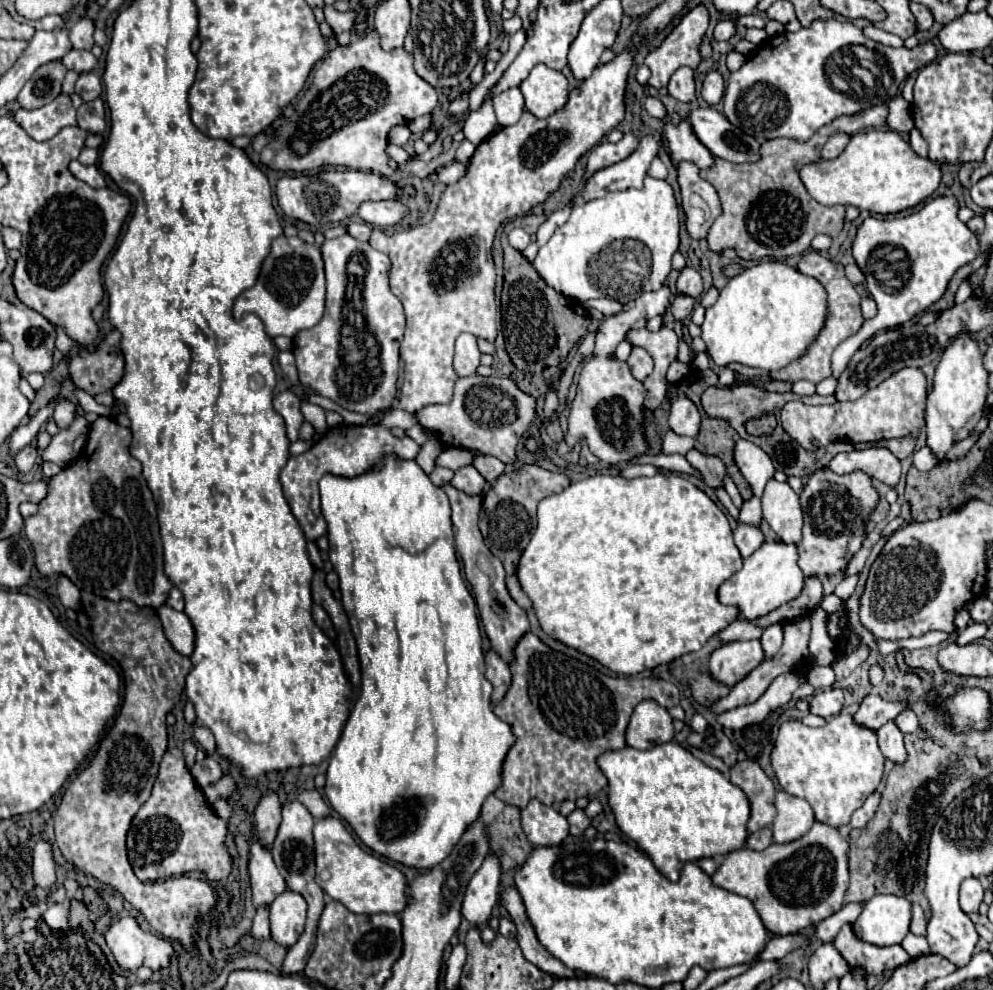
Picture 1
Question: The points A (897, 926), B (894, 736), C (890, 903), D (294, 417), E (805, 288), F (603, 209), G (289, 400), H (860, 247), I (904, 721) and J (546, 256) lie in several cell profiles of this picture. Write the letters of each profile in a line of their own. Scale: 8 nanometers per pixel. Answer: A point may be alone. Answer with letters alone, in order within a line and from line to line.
A C
B
D G
E
F J
H
I

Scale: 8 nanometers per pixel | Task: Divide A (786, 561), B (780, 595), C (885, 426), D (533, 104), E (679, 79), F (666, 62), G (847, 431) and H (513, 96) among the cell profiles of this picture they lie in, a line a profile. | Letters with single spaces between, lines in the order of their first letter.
A B
C G
D
E
F
H

